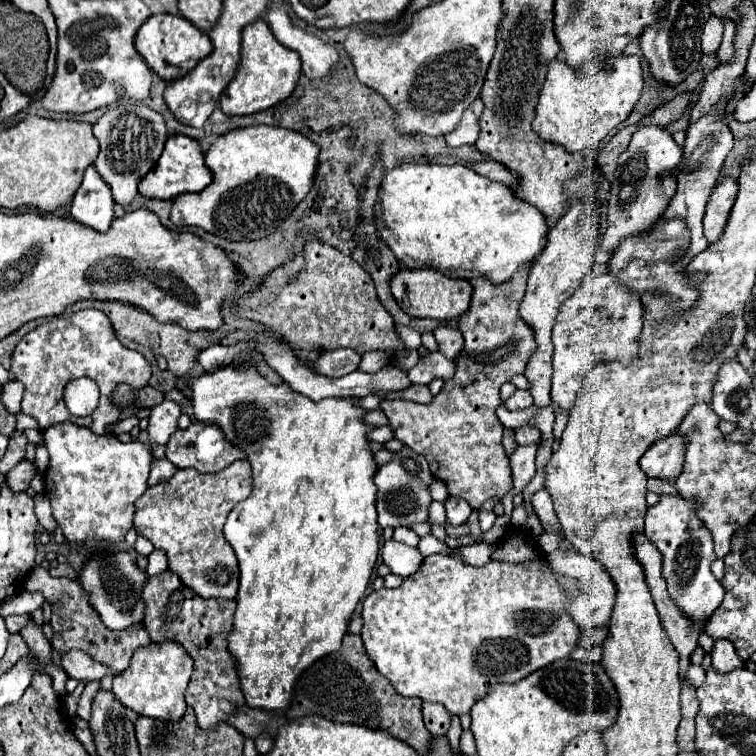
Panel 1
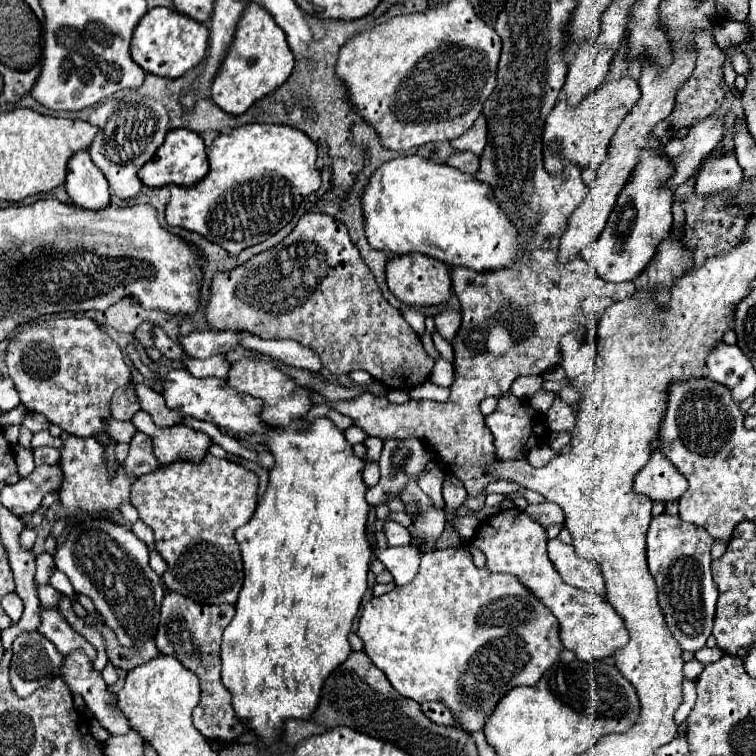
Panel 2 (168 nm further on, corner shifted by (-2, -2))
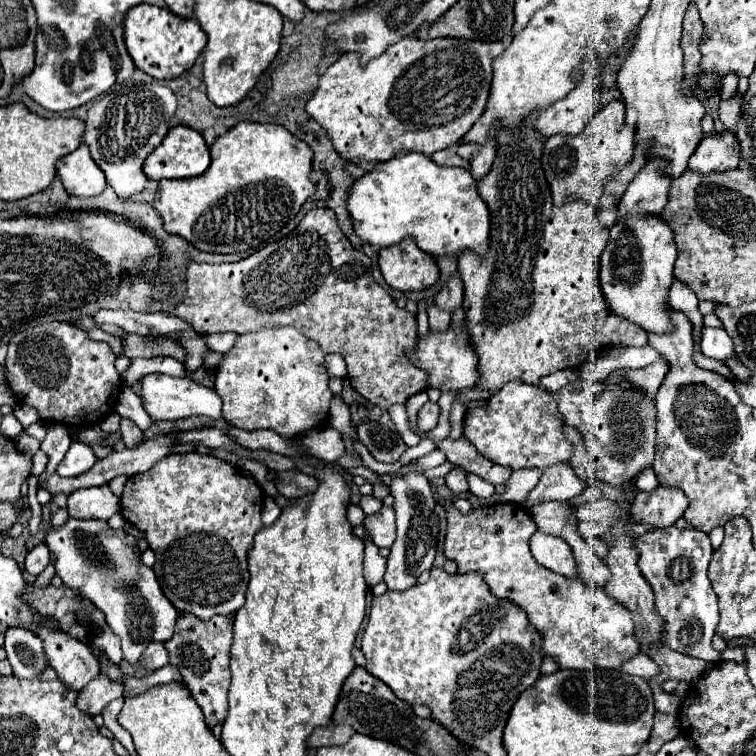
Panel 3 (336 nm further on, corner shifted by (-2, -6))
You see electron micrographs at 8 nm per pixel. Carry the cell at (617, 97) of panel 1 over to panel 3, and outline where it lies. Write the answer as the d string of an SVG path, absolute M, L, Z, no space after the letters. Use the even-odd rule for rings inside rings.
M611 101L607 107L599 109L595 119L591 119L579 135L575 135L575 137L555 135L553 139L547 139L545 145L543 145L541 163L543 163L545 177L549 181L555 205L561 207L563 203L567 203L567 197L573 195L573 199L585 201L593 209L599 209L599 199L605 193L605 183L611 177L615 177L617 171L621 171L633 159L633 151L635 151L635 129L625 125L625 105L623 105L623 101Z

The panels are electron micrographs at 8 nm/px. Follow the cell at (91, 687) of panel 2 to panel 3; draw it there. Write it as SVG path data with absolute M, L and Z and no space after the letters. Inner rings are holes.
M31 627L31 631L43 639L47 661L67 687L79 691L99 675L95 655L81 641L65 635L63 631L47 631L47 627Z

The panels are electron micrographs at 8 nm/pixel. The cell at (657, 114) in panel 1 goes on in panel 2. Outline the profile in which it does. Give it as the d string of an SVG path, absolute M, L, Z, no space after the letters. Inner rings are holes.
M705 31L705 33L699 33L695 35L695 47L699 51L699 57L697 57L697 67L693 71L693 75L687 79L687 83L677 91L677 99L675 99L675 107L673 107L673 113L663 119L661 123L655 125L653 129L653 137L671 137L675 131L683 129L683 127L689 127L691 123L699 121L699 119L705 119L707 115L711 115L713 111L717 111L717 107L721 105L723 101L723 61L725 61L725 55L723 51L717 47L717 43L713 41L713 35L711 31Z

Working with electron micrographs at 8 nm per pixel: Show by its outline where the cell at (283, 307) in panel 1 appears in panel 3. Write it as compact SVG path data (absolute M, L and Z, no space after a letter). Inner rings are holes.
M311 209L289 235L237 263L209 265L191 261L187 265L185 285L185 297L167 309L167 315L183 319L199 333L233 331L237 335L243 335L249 331L259 331L263 327L293 325L307 337L315 339L325 353L343 355L347 363L347 379L351 381L353 389L383 411L397 403L405 403L411 395L427 387L427 375L423 375L423 371L417 369L417 365L413 365L405 355L405 349L415 347L415 315L411 315L407 309L399 309L393 297L375 283L369 257L351 247L349 239L339 229L335 213L331 209Z

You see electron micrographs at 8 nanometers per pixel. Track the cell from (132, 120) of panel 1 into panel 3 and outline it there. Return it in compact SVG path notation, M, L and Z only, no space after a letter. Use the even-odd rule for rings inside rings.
M139 69L131 79L111 87L111 91L105 91L89 107L83 141L89 145L93 161L105 171L107 183L119 197L133 197L143 191L147 183L143 161L167 135L175 109L177 99L173 91Z

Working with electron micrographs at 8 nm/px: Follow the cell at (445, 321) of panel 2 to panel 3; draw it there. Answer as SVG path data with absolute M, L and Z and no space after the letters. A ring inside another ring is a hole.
M453 273L449 277L449 281L445 283L445 287L435 297L435 303L441 309L449 309L449 311L453 311L455 307L459 307L463 303L463 281L461 281L459 273Z

